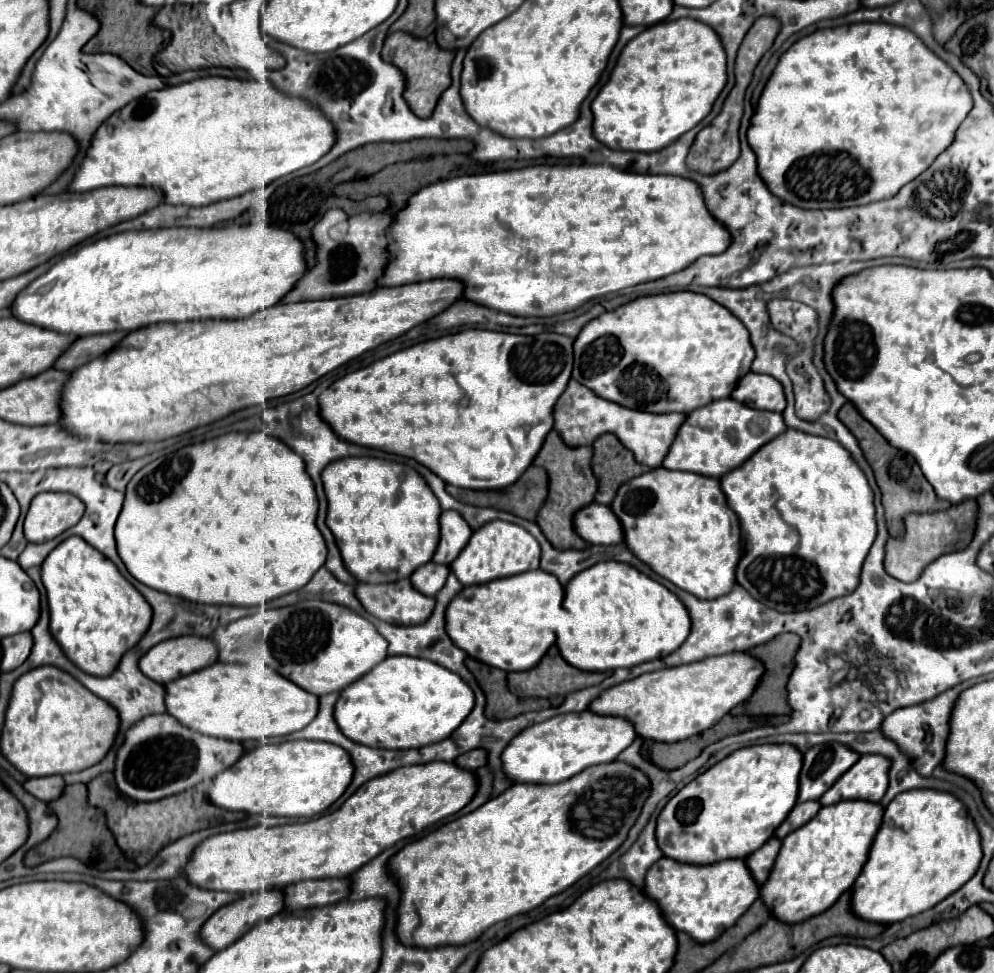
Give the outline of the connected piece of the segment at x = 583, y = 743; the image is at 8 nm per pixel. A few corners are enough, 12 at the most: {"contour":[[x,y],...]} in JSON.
{"contour":[[592,711],[526,727],[500,757],[512,783],[554,785],[612,763],[630,721]]}

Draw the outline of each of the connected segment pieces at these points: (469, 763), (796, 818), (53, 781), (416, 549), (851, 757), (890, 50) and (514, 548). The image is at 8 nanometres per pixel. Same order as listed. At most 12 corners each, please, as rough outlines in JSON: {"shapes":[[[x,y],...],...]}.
{"shapes":[[[468,751],[456,757],[456,765],[476,771],[486,765],[484,751]],[[820,801],[796,803],[786,821],[776,829],[784,839],[808,823],[818,811]],[[60,775],[28,779],[24,789],[40,801],[54,801],[64,789]],[[344,457],[322,471],[326,525],[362,583],[406,579],[438,545],[412,467]],[[844,743],[804,753],[798,801],[820,799],[858,759]],[[912,31],[798,39],[748,127],[800,209],[894,197],[972,109]],[[490,521],[450,567],[478,585],[540,567],[520,525]]]}

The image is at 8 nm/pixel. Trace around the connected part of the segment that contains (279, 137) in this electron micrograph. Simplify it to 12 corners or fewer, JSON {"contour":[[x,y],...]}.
{"contour":[[268,81],[150,91],[96,129],[66,191],[204,207],[328,153]]}

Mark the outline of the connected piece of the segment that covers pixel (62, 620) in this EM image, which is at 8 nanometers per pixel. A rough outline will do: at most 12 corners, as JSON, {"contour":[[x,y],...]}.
{"contour":[[68,537],[42,563],[50,633],[110,675],[152,609],[110,559]]}

